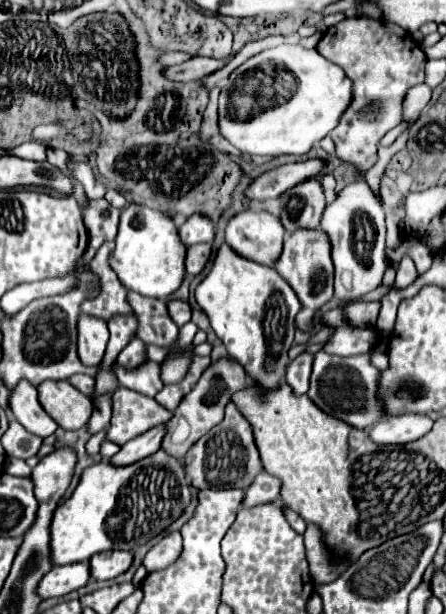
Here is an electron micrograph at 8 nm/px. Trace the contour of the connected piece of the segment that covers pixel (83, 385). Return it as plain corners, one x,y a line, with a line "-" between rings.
77,374
77,376
71,376
69,378
69,382
79,390
79,392
83,392
85,396
93,396
95,394
95,380
93,378
89,378
89,376
83,376
83,374

